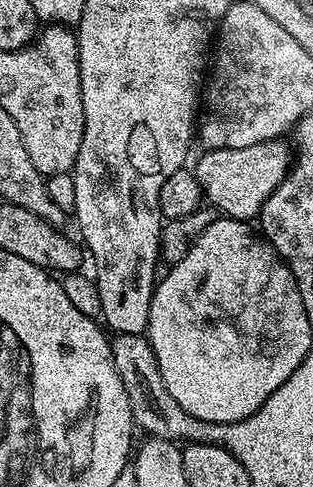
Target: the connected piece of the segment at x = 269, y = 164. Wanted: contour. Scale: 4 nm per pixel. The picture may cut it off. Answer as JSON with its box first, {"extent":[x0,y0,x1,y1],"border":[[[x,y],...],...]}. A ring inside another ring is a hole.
{"extent":[192,140,292,223],"border":[[[275,140],[252,144],[252,148],[216,148],[206,150],[198,158],[198,163],[192,166],[194,175],[202,189],[202,197],[209,205],[213,206],[219,215],[234,218],[238,222],[249,223],[250,218],[257,219],[262,212],[262,206],[276,192],[278,185],[286,179],[292,165],[292,146],[289,141]]]}

